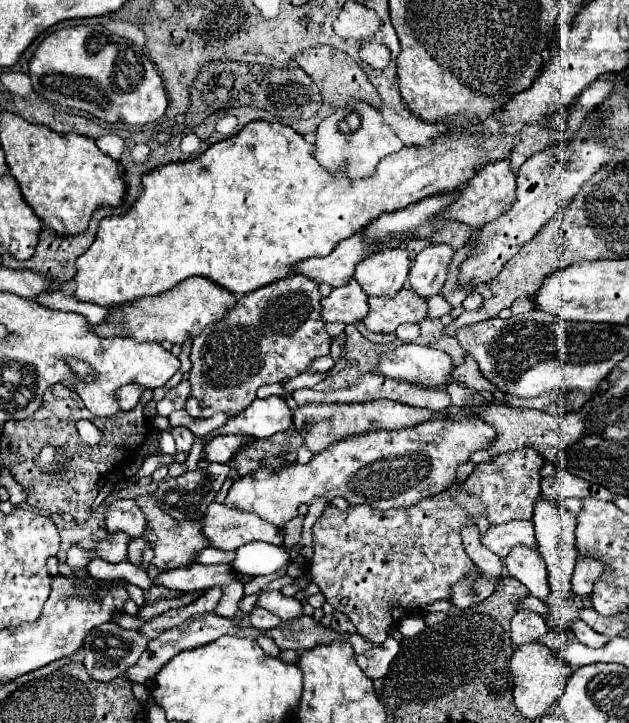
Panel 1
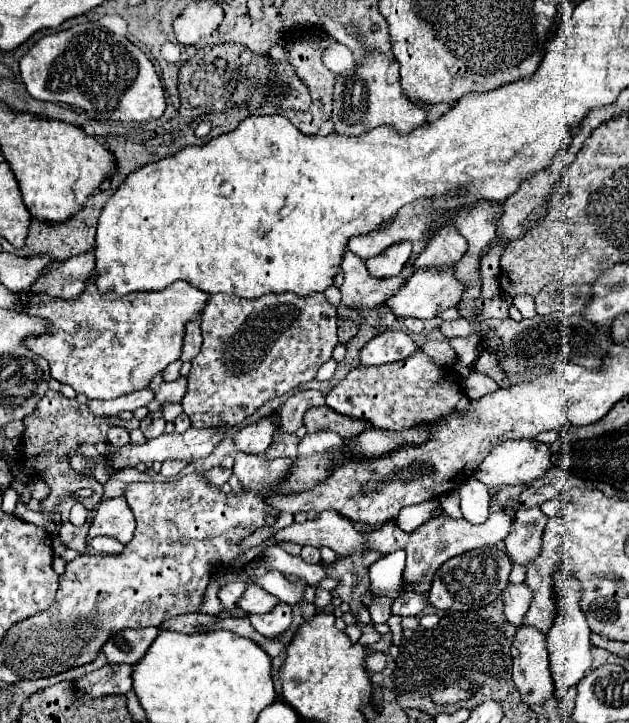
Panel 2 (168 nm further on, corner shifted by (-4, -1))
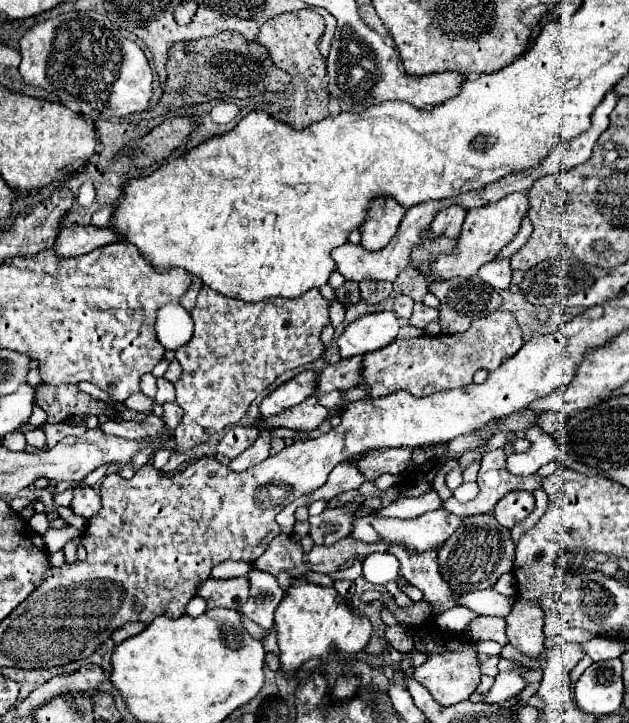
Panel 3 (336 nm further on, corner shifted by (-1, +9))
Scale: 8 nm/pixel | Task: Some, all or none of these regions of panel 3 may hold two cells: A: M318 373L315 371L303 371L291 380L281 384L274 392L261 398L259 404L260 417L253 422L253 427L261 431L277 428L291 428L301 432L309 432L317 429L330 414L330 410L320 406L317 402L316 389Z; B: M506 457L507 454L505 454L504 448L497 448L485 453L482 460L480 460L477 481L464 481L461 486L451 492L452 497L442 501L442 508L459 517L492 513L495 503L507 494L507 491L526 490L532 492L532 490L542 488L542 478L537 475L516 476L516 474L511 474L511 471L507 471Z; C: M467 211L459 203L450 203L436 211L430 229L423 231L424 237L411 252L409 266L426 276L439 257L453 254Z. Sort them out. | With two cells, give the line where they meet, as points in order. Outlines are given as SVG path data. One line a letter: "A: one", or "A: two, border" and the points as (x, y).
A: two, border (315, 395), (310, 395), (299, 403), (287, 407), (278, 413), (267, 417), (260, 417)
B: two, border (476, 481), (478, 487), (477, 494), (472, 499), (460, 502), (452, 497)
C: two, border (430, 228), (434, 234), (459, 235)

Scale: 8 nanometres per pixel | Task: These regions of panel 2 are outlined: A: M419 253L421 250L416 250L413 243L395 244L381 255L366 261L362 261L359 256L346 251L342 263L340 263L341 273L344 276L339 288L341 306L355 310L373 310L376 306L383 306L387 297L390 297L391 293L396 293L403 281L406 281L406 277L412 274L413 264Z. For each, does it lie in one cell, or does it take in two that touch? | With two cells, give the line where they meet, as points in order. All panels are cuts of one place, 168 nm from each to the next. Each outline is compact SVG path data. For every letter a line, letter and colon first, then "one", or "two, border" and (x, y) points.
A: two, border (416, 250), (404, 269), (396, 277), (392, 278), (375, 278), (366, 270), (365, 261)

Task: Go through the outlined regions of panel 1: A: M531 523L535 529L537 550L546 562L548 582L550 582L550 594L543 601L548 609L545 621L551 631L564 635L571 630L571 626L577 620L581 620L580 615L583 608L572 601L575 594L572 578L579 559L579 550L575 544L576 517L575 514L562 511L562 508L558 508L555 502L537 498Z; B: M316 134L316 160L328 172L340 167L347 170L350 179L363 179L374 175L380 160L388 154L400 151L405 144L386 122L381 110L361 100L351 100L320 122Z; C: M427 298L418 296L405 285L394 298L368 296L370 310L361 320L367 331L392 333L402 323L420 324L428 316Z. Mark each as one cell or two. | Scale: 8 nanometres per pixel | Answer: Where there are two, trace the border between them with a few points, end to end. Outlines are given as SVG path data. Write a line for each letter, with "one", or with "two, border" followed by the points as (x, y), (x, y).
A: one
B: one
C: one

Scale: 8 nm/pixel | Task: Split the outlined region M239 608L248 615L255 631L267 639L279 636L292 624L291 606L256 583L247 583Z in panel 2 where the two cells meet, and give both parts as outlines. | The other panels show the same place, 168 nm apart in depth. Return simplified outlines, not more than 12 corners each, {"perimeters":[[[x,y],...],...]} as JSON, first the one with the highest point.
{"perimeters":[[[247,583],[239,608],[246,615],[273,612],[280,599]],[[291,606],[247,616],[259,635],[279,636],[292,624]]]}

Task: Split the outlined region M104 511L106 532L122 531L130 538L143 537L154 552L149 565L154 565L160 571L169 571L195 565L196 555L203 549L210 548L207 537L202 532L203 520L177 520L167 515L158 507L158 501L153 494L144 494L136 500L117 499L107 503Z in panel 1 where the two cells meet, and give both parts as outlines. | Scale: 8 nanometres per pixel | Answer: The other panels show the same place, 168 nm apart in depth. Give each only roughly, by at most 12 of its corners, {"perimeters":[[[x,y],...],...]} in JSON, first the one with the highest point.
{"perimeters":[[[153,494],[136,498],[146,519],[149,565],[195,565],[210,548],[203,520],[177,520]],[[135,500],[107,503],[108,534],[144,536],[146,519]]]}

